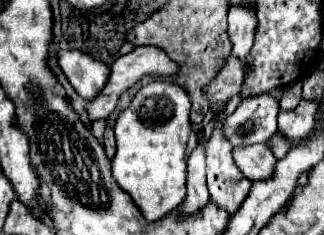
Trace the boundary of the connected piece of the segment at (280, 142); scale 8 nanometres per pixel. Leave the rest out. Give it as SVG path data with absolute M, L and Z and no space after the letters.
M276 132L272 138L270 138L270 144L272 144L272 152L276 158L284 158L288 154L288 148L294 148L298 144L304 144L306 138L302 140L288 140L286 136L282 136L280 132Z

